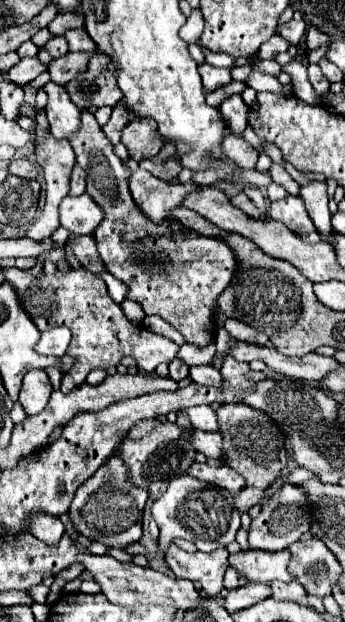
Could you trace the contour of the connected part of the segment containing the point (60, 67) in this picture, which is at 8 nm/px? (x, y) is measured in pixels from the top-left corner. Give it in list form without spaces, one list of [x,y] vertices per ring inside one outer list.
[[[97,50],[93,52],[71,52],[67,56],[61,56],[61,58],[55,58],[51,60],[49,64],[49,74],[51,74],[51,80],[59,86],[65,86],[69,80],[73,80],[73,76],[77,76],[77,72],[85,72],[87,68],[87,62],[89,62],[89,56],[95,56]]]

